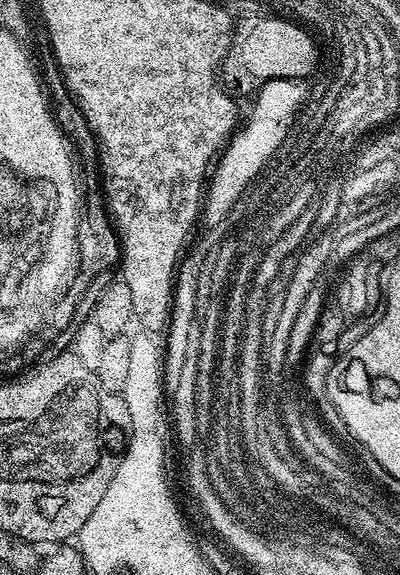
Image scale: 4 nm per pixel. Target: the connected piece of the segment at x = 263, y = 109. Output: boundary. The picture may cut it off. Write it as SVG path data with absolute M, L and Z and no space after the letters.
M273 79L267 80L266 83L260 85L258 89L259 94L249 116L249 122L244 127L242 125L232 135L230 142L218 157L205 192L201 212L202 219L205 222L213 224L214 219L224 218L225 213L227 213L228 205L231 205L232 201L235 200L236 195L240 192L240 188L243 188L244 181L247 181L248 177L252 176L251 171L260 169L260 160L264 160L264 155L268 155L272 148L275 148L275 144L277 144L277 124L280 124L280 120L283 120L281 114L277 116L277 110L283 108L283 86L293 86L293 84L288 84L287 79Z

